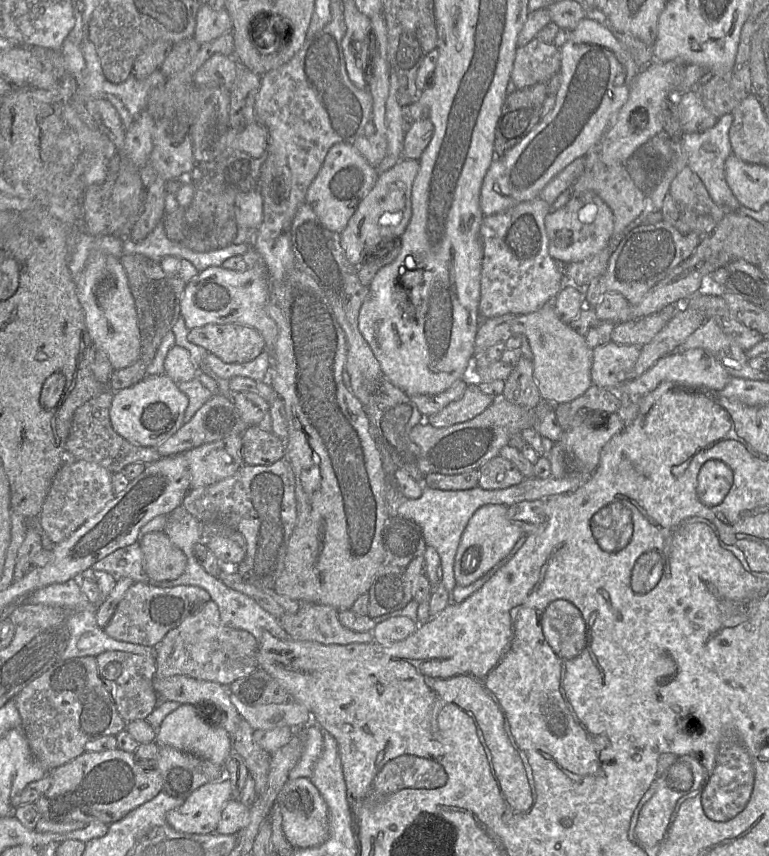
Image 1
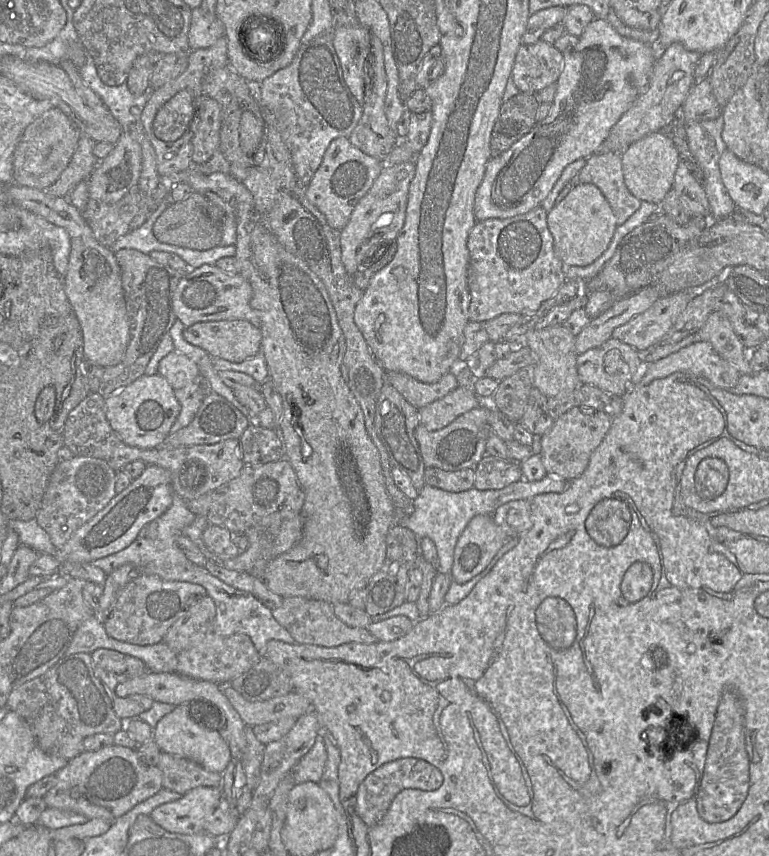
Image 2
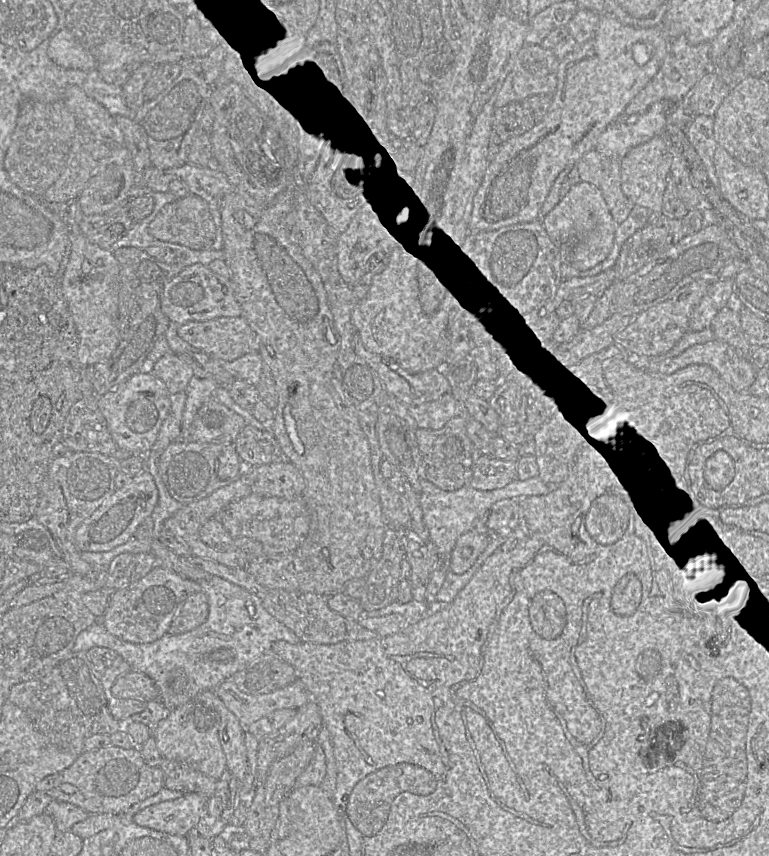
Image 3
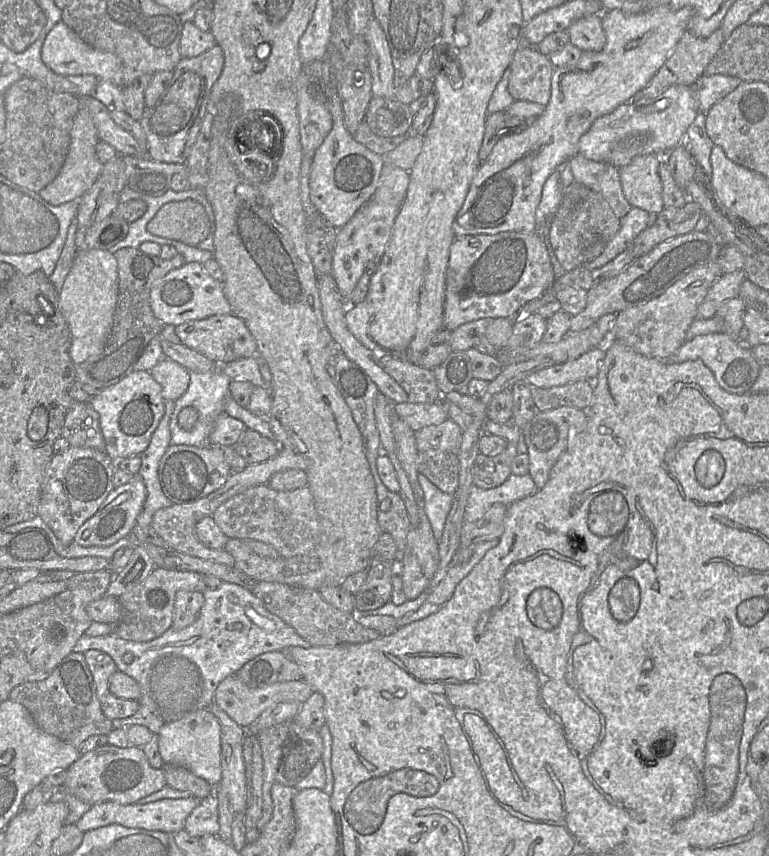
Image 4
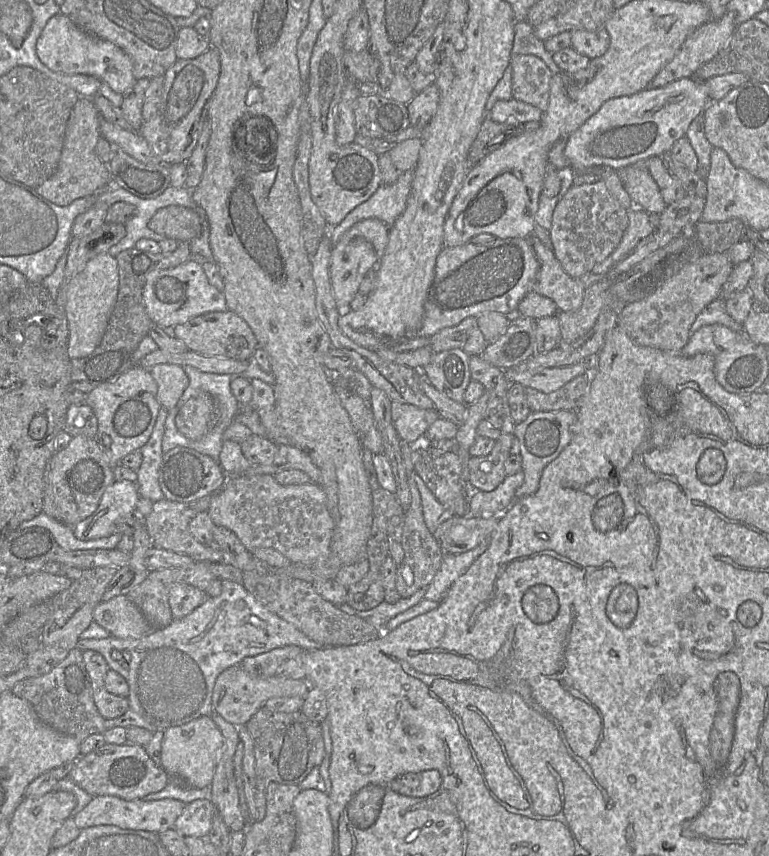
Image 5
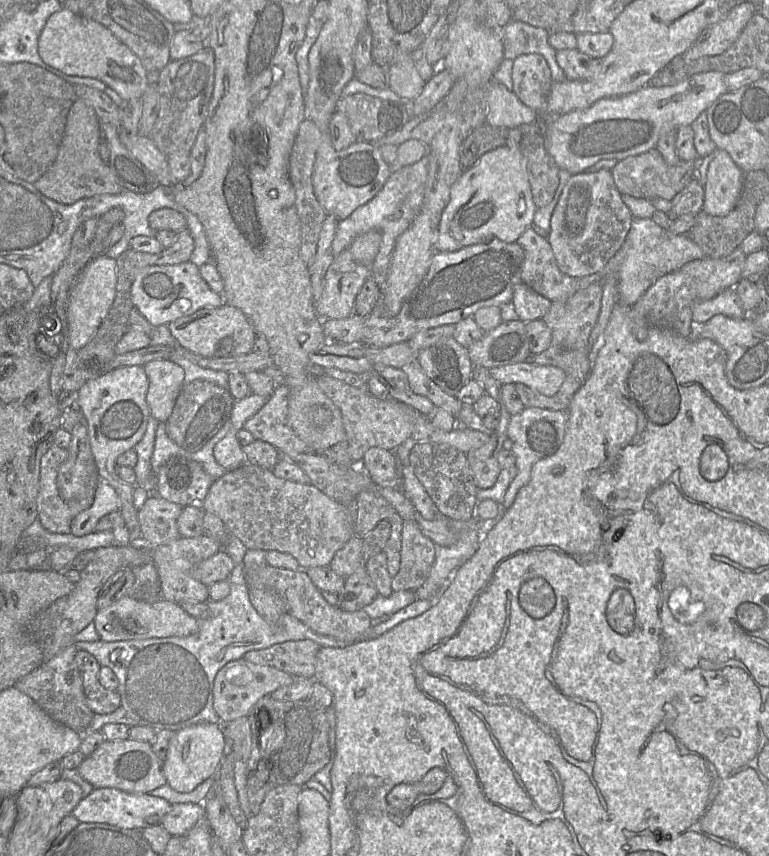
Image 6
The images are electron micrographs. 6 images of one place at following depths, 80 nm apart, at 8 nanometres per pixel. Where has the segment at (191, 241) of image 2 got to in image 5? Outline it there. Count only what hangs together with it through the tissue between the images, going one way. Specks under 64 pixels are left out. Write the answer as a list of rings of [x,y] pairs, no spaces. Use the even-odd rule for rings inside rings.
[[[170,205],[157,210],[148,222],[155,233],[178,242],[190,242],[201,232],[198,214],[189,208]]]

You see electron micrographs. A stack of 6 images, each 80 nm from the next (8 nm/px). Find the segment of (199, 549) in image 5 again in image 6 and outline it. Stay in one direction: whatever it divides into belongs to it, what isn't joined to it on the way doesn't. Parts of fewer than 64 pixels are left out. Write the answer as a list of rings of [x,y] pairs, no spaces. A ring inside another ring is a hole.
[[[151,493],[138,511],[141,535],[149,547],[156,547],[180,537],[177,519],[184,506]]]

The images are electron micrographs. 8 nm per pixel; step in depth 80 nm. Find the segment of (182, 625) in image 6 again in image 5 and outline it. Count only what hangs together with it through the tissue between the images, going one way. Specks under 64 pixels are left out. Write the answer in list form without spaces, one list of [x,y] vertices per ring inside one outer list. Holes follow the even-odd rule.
[[[122,595],[101,601],[93,610],[93,621],[121,639],[138,639],[153,630],[138,607]]]

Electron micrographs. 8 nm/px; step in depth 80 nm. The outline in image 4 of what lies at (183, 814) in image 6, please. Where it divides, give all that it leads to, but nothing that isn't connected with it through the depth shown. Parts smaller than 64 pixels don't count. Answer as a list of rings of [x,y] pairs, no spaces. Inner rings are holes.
[[[210,794],[199,801],[186,818],[184,830],[197,838],[217,834],[219,830],[218,799],[215,794]]]

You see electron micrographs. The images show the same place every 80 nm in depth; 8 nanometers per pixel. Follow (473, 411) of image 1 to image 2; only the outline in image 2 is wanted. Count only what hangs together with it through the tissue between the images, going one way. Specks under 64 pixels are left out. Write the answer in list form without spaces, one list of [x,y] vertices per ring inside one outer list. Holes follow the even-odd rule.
[[[457,387],[445,397],[418,409],[420,425],[429,431],[441,430],[480,405],[482,401],[473,389]]]

